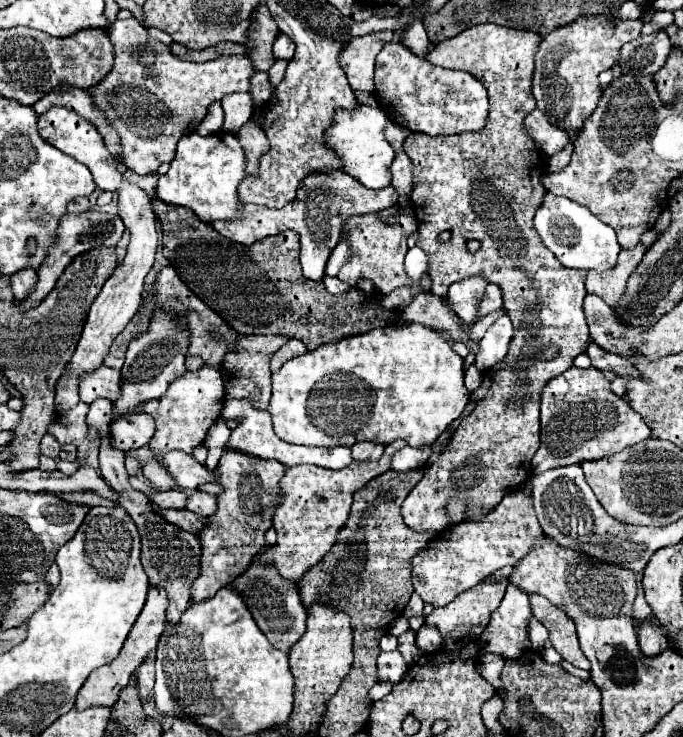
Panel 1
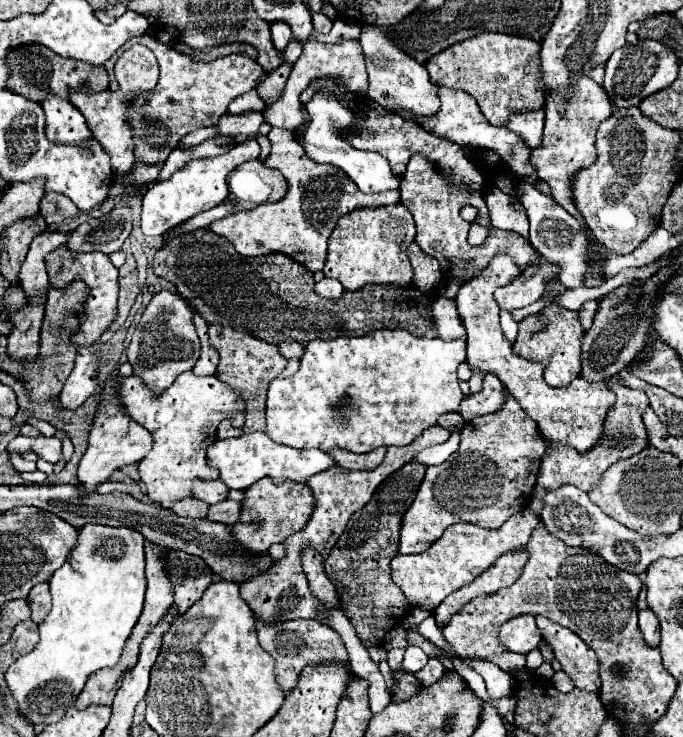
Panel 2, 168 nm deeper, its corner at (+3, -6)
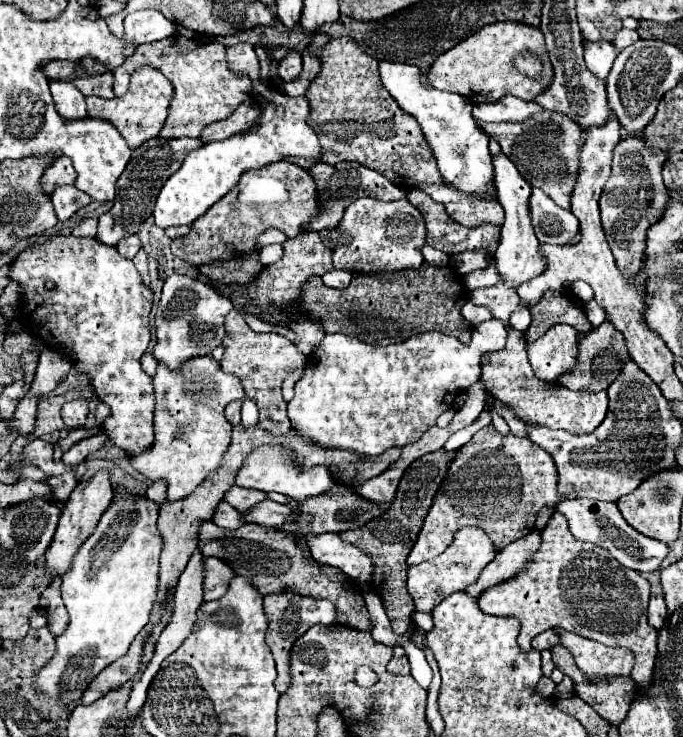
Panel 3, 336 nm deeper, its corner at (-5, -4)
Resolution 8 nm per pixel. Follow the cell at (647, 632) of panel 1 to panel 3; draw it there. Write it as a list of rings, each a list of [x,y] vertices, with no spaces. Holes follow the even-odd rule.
[[[651,595],[649,599],[649,625],[655,629],[661,629],[665,625],[667,609],[665,609],[665,599]]]

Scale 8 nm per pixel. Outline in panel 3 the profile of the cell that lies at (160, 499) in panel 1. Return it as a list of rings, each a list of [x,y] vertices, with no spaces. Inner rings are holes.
[[[223,501],[223,503],[219,503],[219,507],[215,511],[213,523],[223,529],[239,529],[239,525],[243,525],[245,521],[241,519],[241,513],[237,509],[233,509],[229,503]]]

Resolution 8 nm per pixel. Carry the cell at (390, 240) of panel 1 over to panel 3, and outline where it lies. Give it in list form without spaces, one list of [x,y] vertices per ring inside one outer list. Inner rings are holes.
[[[361,197],[353,201],[339,223],[337,229],[323,229],[323,237],[331,239],[337,245],[339,235],[351,235],[353,241],[347,247],[333,251],[335,269],[345,269],[351,273],[379,273],[379,271],[401,271],[417,269],[423,263],[421,247],[425,243],[425,221],[421,213],[407,201],[377,201],[371,197]]]

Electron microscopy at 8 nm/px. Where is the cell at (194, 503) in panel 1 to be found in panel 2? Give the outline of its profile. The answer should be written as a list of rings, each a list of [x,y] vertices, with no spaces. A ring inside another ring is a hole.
[[[223,501],[223,503],[215,503],[215,505],[209,507],[207,519],[231,525],[231,523],[237,521],[239,511],[241,511],[241,505],[237,501]]]

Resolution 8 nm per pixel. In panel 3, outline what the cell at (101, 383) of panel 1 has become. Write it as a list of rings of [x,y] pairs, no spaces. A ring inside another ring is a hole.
[[[211,355],[193,357],[177,371],[167,369],[167,365],[159,365],[157,375],[153,377],[153,387],[157,399],[153,423],[155,441],[151,449],[133,455],[131,465],[149,481],[169,481],[167,499],[179,501],[189,497],[205,477],[219,467],[233,431],[223,411],[231,401],[243,399],[245,391],[239,377],[223,373],[221,365]]]

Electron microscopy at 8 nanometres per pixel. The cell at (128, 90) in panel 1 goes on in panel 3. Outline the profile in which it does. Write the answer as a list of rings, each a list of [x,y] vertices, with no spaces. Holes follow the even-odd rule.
[[[173,37],[157,43],[139,45],[135,55],[113,71],[115,95],[123,95],[127,91],[131,73],[143,65],[159,69],[175,87],[167,123],[159,133],[159,137],[165,137],[165,139],[199,137],[205,125],[227,119],[237,109],[239,103],[251,97],[253,83],[247,77],[235,77],[229,71],[227,59],[225,59],[225,47],[219,43],[201,45],[185,37]]]

